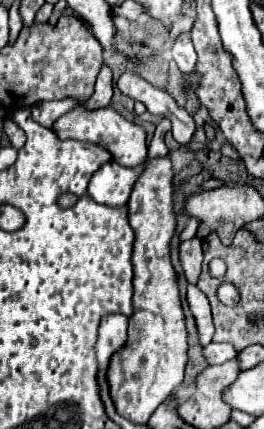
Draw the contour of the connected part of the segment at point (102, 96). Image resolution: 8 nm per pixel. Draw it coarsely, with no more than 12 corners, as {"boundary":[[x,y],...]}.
{"boundary":[[108,65],[100,69],[96,91],[88,107],[110,105],[114,95],[112,71]]}

